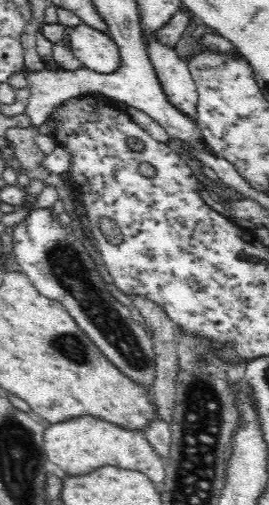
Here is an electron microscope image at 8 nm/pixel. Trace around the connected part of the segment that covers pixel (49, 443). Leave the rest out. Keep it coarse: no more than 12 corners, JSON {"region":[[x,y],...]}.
{"region":[[96,417],[53,422],[45,457],[67,476],[101,466],[155,485],[166,461],[130,431]]}

